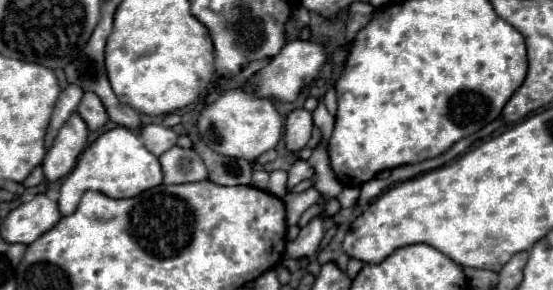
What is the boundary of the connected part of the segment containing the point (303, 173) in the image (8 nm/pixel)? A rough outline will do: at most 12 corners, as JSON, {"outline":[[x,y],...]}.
{"outline":[[296,161],[288,171],[288,189],[312,179],[314,167]]}

